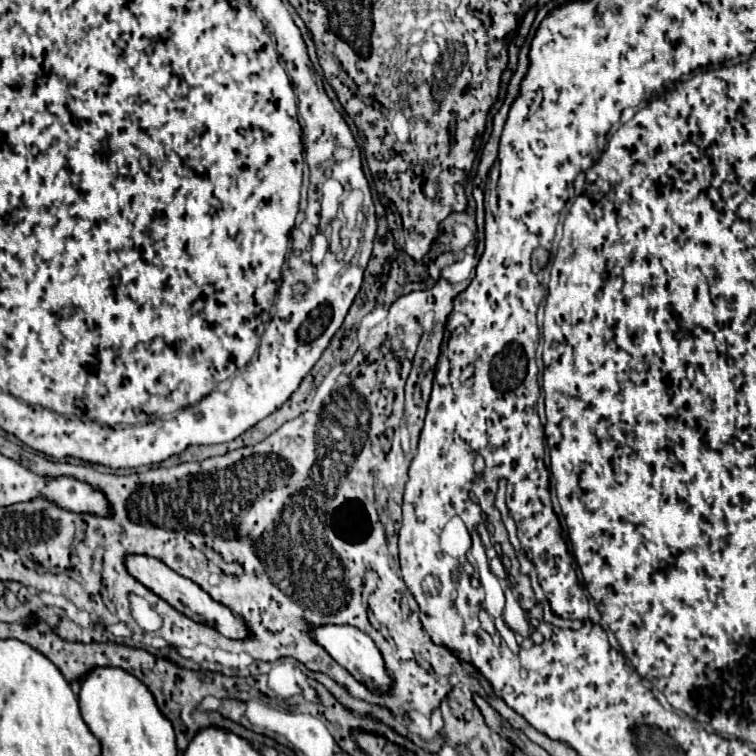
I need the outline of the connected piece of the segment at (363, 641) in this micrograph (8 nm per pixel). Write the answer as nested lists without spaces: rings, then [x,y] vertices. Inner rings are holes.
[[[318,625],[318,627],[310,627],[308,635],[312,637],[312,641],[316,641],[320,647],[324,647],[328,651],[328,655],[340,663],[342,667],[346,667],[358,681],[362,681],[364,685],[368,685],[374,691],[388,691],[388,687],[392,685],[392,679],[386,673],[384,667],[384,659],[378,651],[378,647],[374,645],[374,641],[360,631],[358,627],[352,625]]]

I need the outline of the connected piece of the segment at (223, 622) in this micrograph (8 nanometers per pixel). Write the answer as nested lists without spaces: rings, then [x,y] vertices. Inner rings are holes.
[[[126,555],[124,557],[124,567],[126,571],[138,581],[142,583],[144,587],[148,587],[152,593],[156,593],[158,597],[162,597],[166,603],[170,603],[174,609],[178,609],[180,613],[184,613],[186,617],[198,621],[198,623],[204,623],[208,627],[214,627],[218,629],[224,637],[230,637],[230,639],[240,639],[240,637],[248,637],[248,629],[244,629],[244,623],[224,605],[212,601],[208,597],[208,593],[204,593],[194,581],[188,581],[186,577],[178,575],[176,571],[172,571],[168,565],[164,565],[162,561],[154,559],[154,557],[148,557],[148,555]]]

